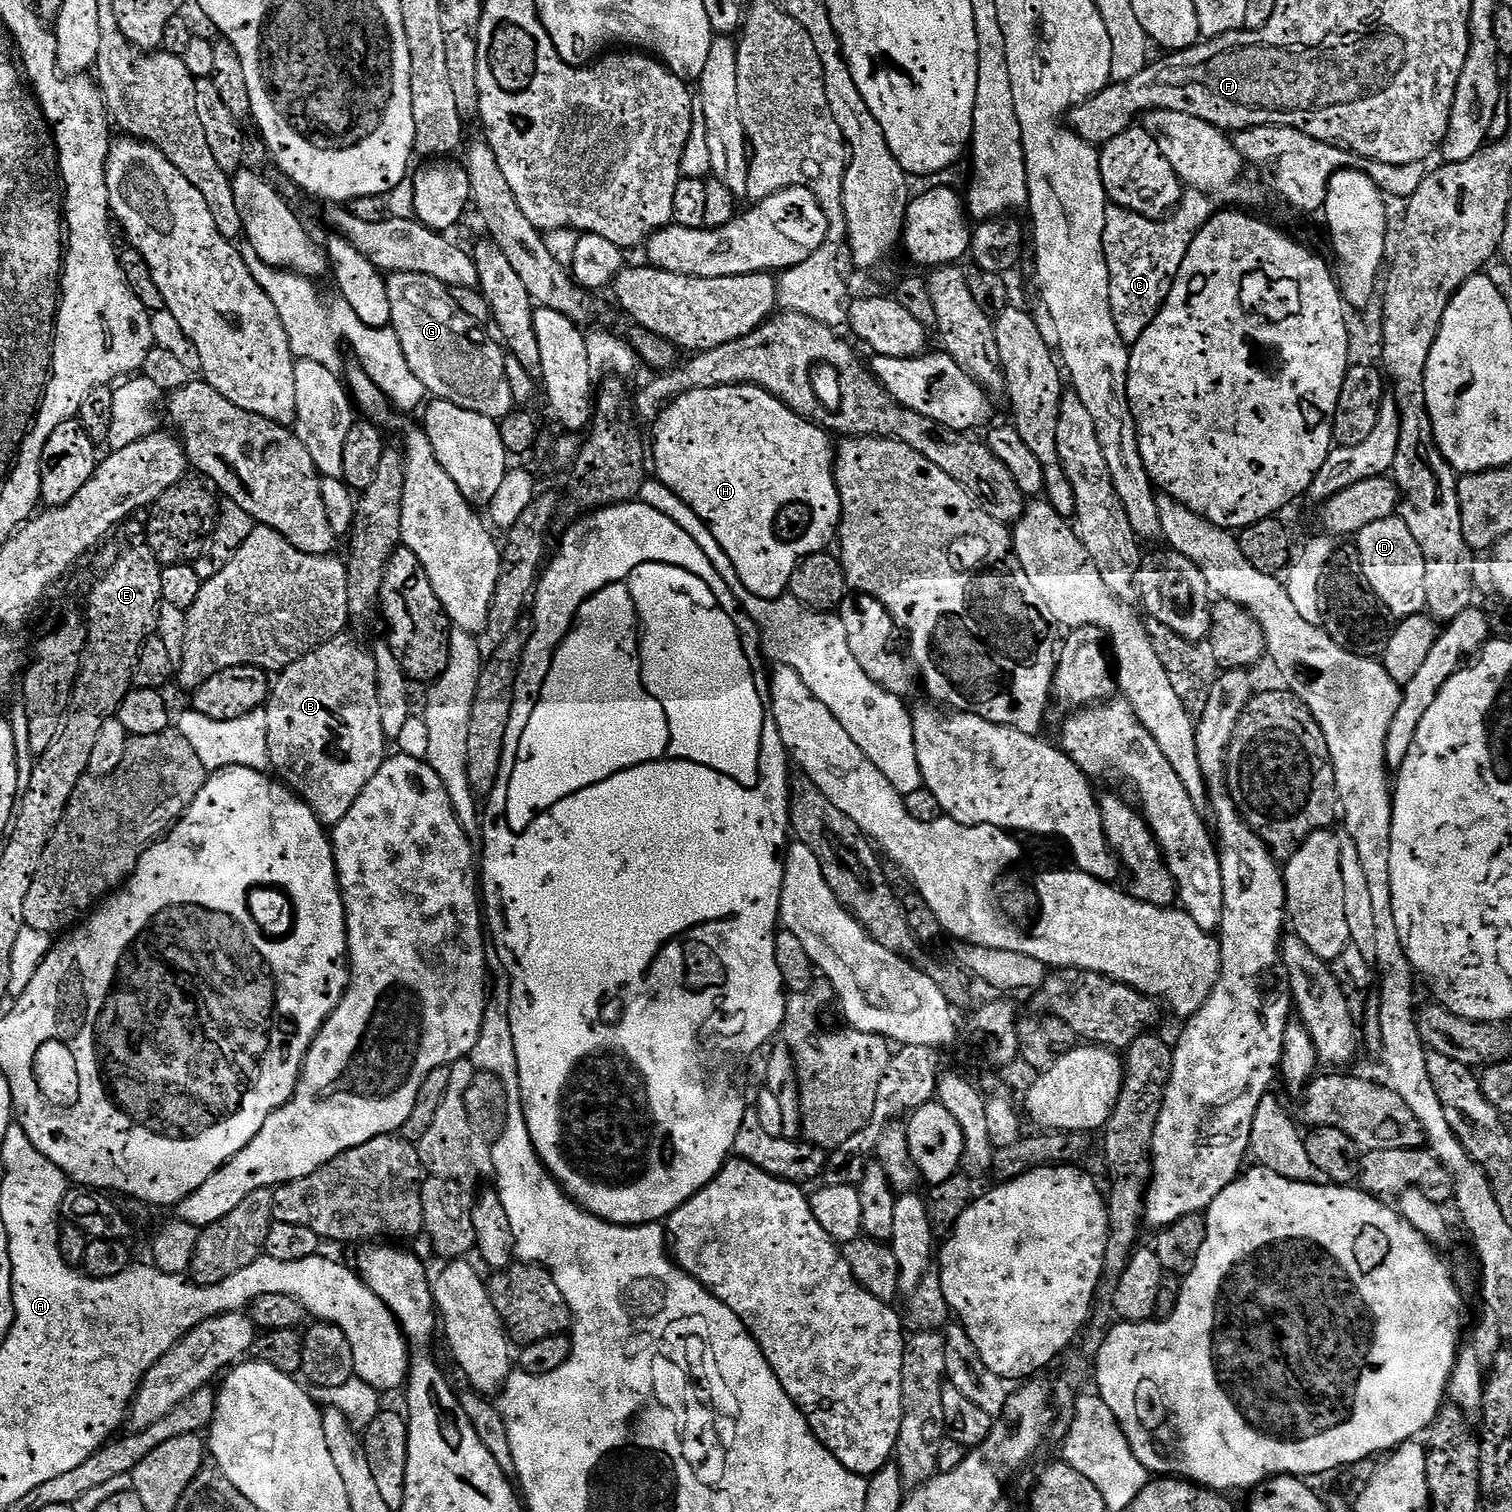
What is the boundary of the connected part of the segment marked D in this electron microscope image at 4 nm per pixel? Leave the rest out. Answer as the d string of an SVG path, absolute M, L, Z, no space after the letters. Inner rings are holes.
M1400 515L1382 518L1382 522L1370 522L1370 526L1356 533L1354 543L1360 572L1374 594L1378 594L1389 617L1418 616L1427 609L1426 562L1422 562L1422 550L1418 550L1418 542L1414 542L1410 526L1406 526Z

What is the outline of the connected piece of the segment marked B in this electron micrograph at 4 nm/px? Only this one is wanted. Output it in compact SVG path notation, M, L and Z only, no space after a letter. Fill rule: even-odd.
M341 634L279 673L268 693L266 742L271 771L307 802L320 823L334 826L342 822L350 814L350 806L354 806L358 794L366 790L366 782L378 774L386 759L373 653L355 644L348 634Z

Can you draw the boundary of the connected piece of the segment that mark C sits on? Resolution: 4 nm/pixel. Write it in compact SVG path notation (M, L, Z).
M1188 190L1181 195L1180 205L1175 212L1158 220L1134 214L1125 208L1110 206L1106 210L1106 230L1102 234L1106 266L1110 270L1110 306L1114 314L1114 326L1118 326L1118 334L1126 345L1133 345L1142 338L1142 330L1154 322L1158 310L1164 305L1165 298L1170 294L1170 286L1182 266L1182 258L1186 258L1186 250L1190 250L1190 242L1206 226L1206 222L1214 215L1213 197Z

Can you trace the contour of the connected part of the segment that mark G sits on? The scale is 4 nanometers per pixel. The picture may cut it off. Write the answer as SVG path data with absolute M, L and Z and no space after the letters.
M409 272L391 273L386 281L392 319L390 326L398 334L398 342L402 342L402 354L406 354L406 362L414 378L422 382L425 393L437 400L454 402L454 406L462 406L462 410L474 410L474 414L482 414L497 422L514 411L510 382L506 382L505 349L495 339L492 341L484 333L483 327L474 326L468 316L458 310L448 285L438 282L438 278Z

